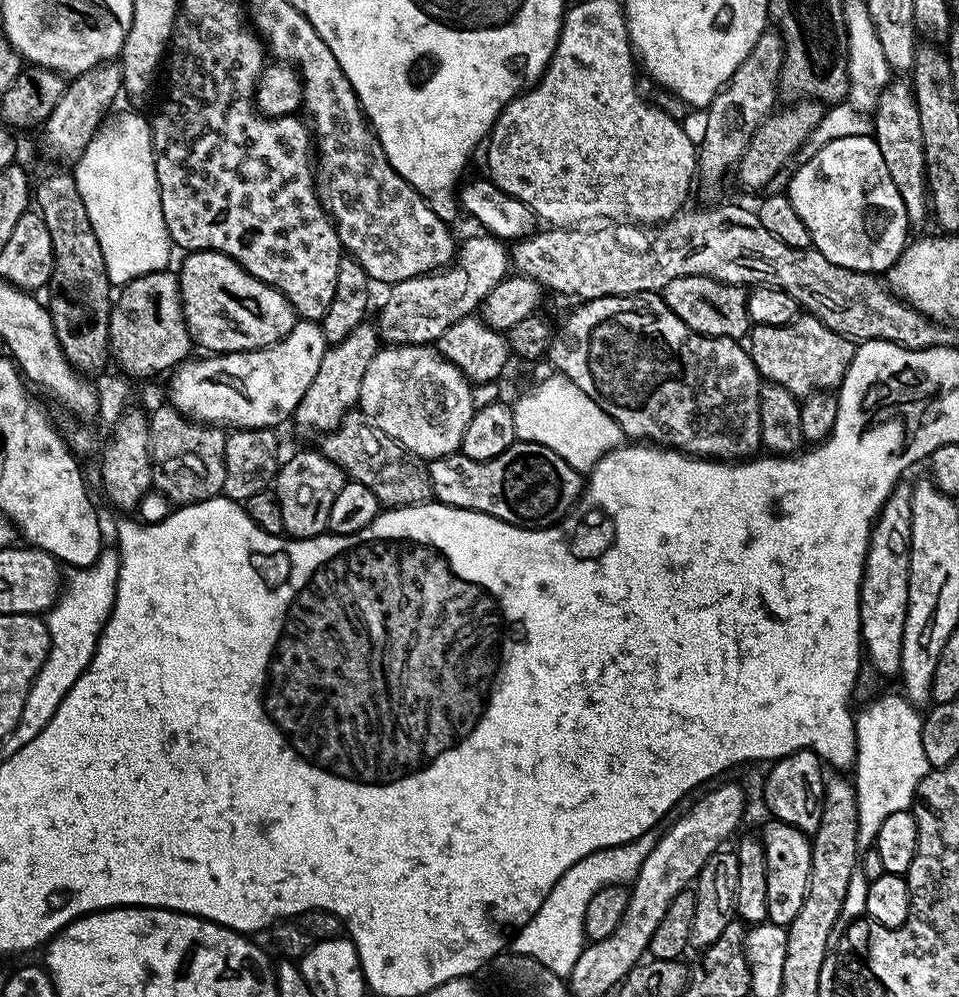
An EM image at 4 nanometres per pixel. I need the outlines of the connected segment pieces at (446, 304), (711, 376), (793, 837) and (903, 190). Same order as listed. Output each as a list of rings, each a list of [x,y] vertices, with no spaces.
[[[479,234],[459,245],[454,263],[427,276],[406,278],[391,285],[388,301],[380,308],[378,331],[389,345],[427,344],[440,336],[458,318],[473,315],[483,305],[486,294],[510,272],[510,248],[499,236]]]
[[[635,292],[632,296],[603,296],[577,303],[577,305],[577,308],[561,322],[560,329],[557,327],[551,333],[551,344],[548,345],[546,353],[547,359],[552,359],[552,364],[556,367],[553,369],[559,375],[570,378],[570,382],[574,382],[578,390],[590,394],[590,398],[594,398],[594,402],[598,402],[598,406],[602,406],[602,410],[606,410],[606,414],[610,414],[610,418],[618,422],[625,437],[643,438],[645,441],[665,448],[674,448],[677,452],[687,452],[701,458],[715,458],[729,462],[751,457],[761,447],[758,394],[762,377],[748,356],[747,347],[740,340],[731,340],[725,336],[703,336],[692,332],[690,326],[682,322],[682,318],[668,311],[663,295],[654,292]]]
[[[769,819],[762,831],[766,866],[768,867],[768,920],[773,924],[789,925],[798,918],[810,882],[812,842],[809,833],[798,830],[781,820]]]
[[[889,79],[882,90],[874,109],[874,139],[878,150],[882,150],[882,159],[886,161],[886,170],[890,170],[890,178],[894,178],[894,186],[898,186],[898,194],[902,194],[909,225],[916,226],[927,216],[929,219],[930,193],[924,167],[922,122],[918,119],[916,96],[907,79]]]

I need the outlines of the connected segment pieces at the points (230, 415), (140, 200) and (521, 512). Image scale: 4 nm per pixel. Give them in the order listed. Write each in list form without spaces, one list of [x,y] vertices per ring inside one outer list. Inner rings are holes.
[[[297,319],[290,334],[269,348],[204,354],[201,360],[185,360],[171,373],[170,403],[185,415],[217,426],[275,429],[276,424],[295,413],[329,347],[317,321]]]
[[[124,112],[117,120],[109,119],[75,161],[74,175],[105,258],[110,284],[123,286],[139,276],[165,271],[174,245],[162,212],[149,117]]]
[[[517,440],[502,450],[498,458],[475,460],[453,454],[427,461],[426,467],[432,496],[439,503],[485,512],[521,528],[546,528],[557,524],[572,511],[582,491],[581,473],[572,468],[566,458],[558,458],[550,446],[529,440]]]

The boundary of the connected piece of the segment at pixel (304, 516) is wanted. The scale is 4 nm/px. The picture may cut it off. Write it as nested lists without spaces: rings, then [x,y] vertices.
[[[319,450],[296,452],[287,460],[288,457],[279,465],[274,481],[278,504],[282,506],[284,532],[293,540],[323,536],[328,532],[330,506],[334,506],[338,490],[346,483],[346,473]]]

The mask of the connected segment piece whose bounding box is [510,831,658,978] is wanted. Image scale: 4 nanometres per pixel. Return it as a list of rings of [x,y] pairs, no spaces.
[[[655,831],[647,832],[622,846],[603,848],[586,854],[586,858],[574,862],[574,866],[570,866],[570,870],[566,870],[566,874],[562,874],[562,878],[554,882],[554,890],[546,894],[542,906],[538,906],[536,913],[524,921],[511,937],[511,951],[518,956],[529,956],[555,976],[571,977],[574,962],[578,962],[586,943],[584,919],[590,898],[594,898],[594,894],[602,890],[602,886],[631,885],[636,879],[638,870],[642,870],[642,862],[646,862],[646,854],[654,850],[657,839]]]

